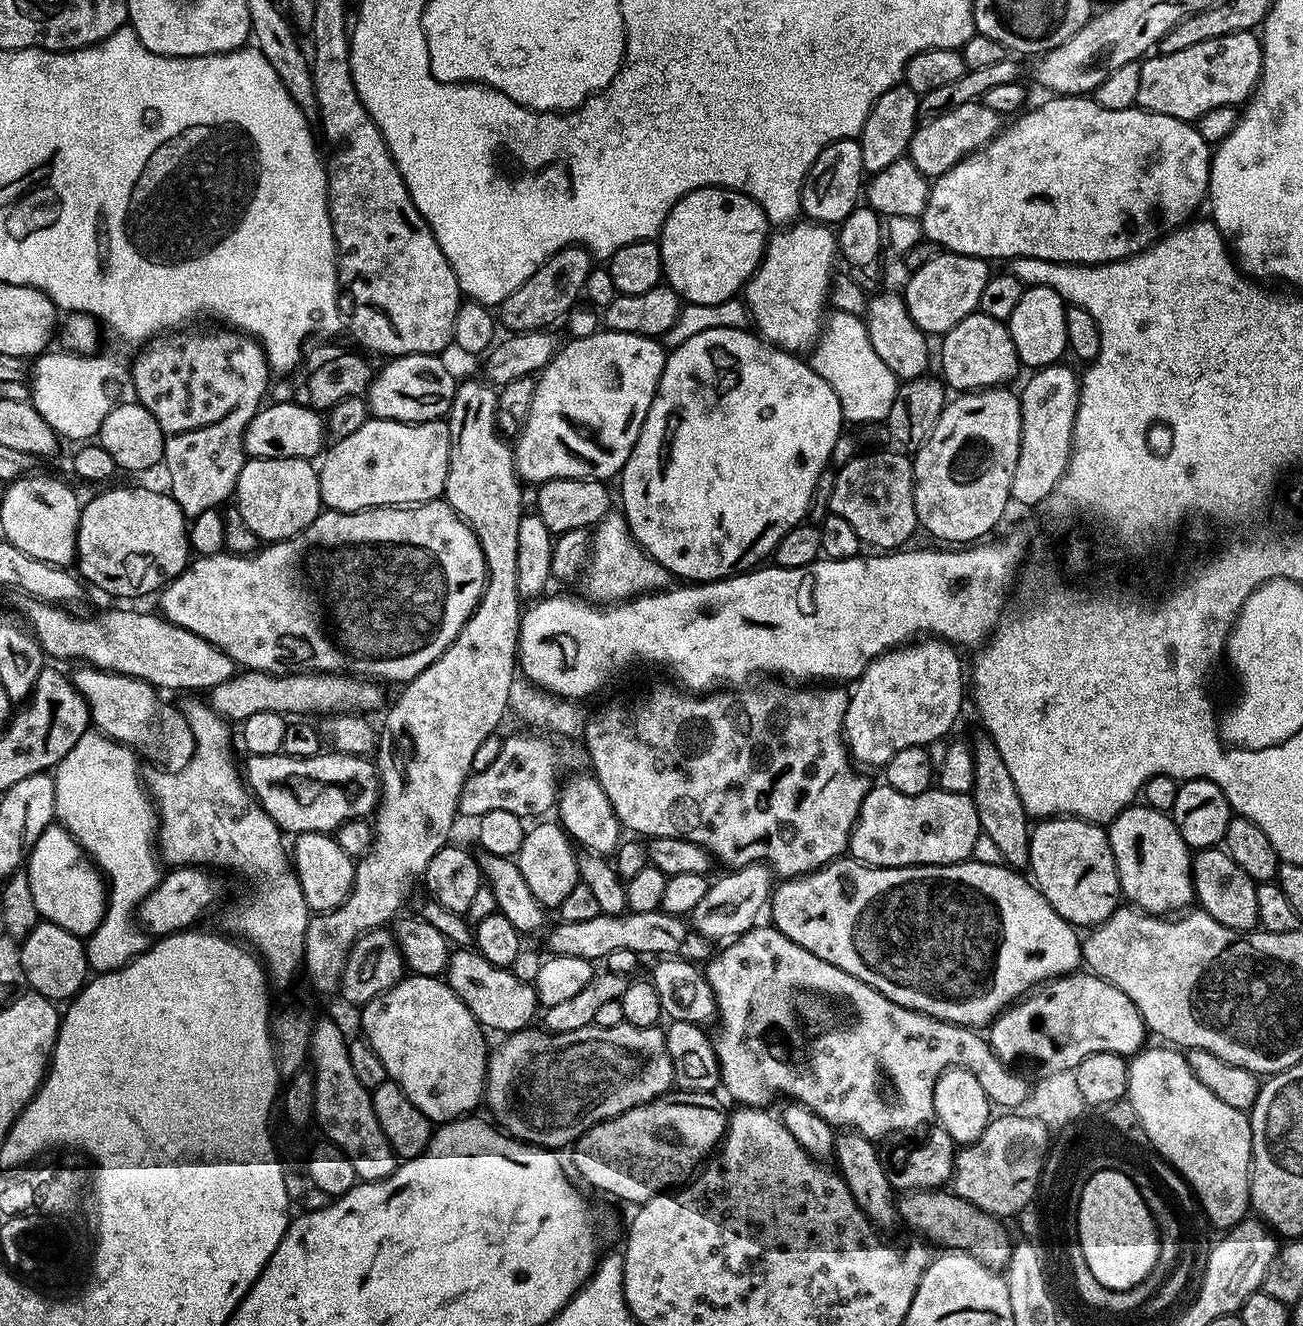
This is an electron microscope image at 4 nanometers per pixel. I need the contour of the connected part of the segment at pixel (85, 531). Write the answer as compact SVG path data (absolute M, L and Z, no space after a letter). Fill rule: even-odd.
M135 486L112 488L109 492L98 493L89 504L87 501L81 507L74 564L89 585L92 583L112 596L148 596L151 592L159 593L164 585L181 576L189 563L188 524L184 511L172 495Z

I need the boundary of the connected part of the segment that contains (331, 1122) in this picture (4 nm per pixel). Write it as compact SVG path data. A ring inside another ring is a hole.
M332 1020L315 1021L310 1041L310 1071L314 1078L314 1098L316 1110L314 1113L315 1127L324 1131L323 1139L329 1144L337 1144L344 1151L346 1158L353 1163L357 1177L361 1181L384 1180L398 1163L396 1151L390 1146L386 1134L378 1126L378 1118L374 1114L372 1094L369 1089L358 1082L354 1074L354 1066L350 1066L350 1054L348 1053L349 1041L344 1040L344 1032Z

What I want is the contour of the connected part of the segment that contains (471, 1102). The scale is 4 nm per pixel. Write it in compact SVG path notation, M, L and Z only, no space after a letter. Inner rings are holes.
M408 974L401 978L387 992L373 997L359 1009L360 1024L364 1027L363 1039L382 1058L388 1071L388 1080L398 1085L422 1110L430 1122L447 1122L467 1117L484 1099L484 1076L488 1073L490 1044L484 1041L485 1029L466 1010L464 1003L443 979Z

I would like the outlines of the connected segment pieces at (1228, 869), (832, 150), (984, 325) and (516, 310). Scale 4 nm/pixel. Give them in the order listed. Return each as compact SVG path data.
M1217 846L1215 848L1202 848L1199 849L1193 855L1192 858L1192 887L1194 889L1194 900L1197 905L1205 912L1206 914L1210 914L1210 918L1214 918L1218 923L1222 926L1226 926L1230 930L1234 930L1235 932L1251 932L1253 929L1257 927L1260 923L1260 919L1258 918L1258 894L1256 893L1257 881L1252 880L1250 878L1250 874L1246 874L1246 870L1242 870L1242 866L1238 866L1238 862L1234 862L1234 858L1230 858L1230 854L1225 852L1223 847Z
M859 139L835 140L820 151L818 158L814 158L806 174L800 191L800 211L809 221L840 226L861 203L865 184L866 173Z
M971 312L966 318L962 318L962 322L958 322L958 326L954 326L950 331L943 333L940 344L940 368L942 379L949 389L960 388L961 393L975 392L982 388L998 388L1007 385L1008 380L1012 380L1016 376L1016 371L1021 371L1022 365L1018 354L1014 350L1014 342L1008 333L1008 326L1005 321L995 320L986 315L985 312Z
M569 246L555 252L514 294L510 294L498 306L498 320L508 327L509 333L538 332L551 329L565 319L581 299L586 278L594 267L593 257L587 248Z

